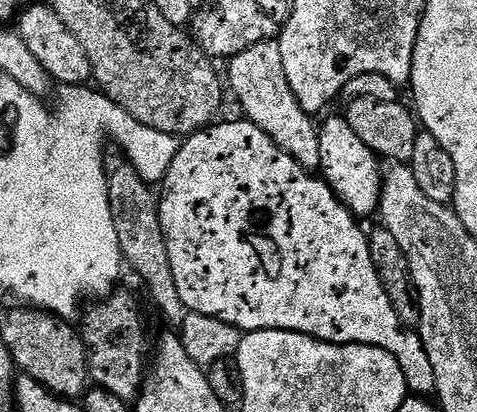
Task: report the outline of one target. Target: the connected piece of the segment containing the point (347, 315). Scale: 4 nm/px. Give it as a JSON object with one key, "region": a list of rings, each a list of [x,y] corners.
{"region":[[[246,121],[218,123],[208,125],[180,142],[177,157],[173,157],[173,165],[169,165],[169,173],[161,184],[163,195],[161,191],[159,220],[165,233],[165,245],[169,249],[169,265],[173,265],[173,281],[177,281],[177,293],[181,293],[181,301],[187,306],[188,312],[216,315],[241,333],[292,331],[326,343],[360,343],[366,347],[385,349],[385,353],[392,355],[397,365],[401,365],[401,373],[405,373],[407,378],[407,390],[412,396],[434,396],[435,378],[433,365],[429,365],[429,353],[425,353],[425,345],[418,330],[406,327],[401,317],[397,317],[397,309],[393,309],[393,301],[389,301],[389,293],[385,293],[385,285],[381,285],[381,277],[377,277],[377,269],[373,269],[373,257],[369,257],[367,244],[369,235],[366,230],[363,232],[359,228],[360,220],[332,193],[331,187],[322,177],[293,161],[293,157],[282,151],[265,132],[257,129],[257,125]]]}

